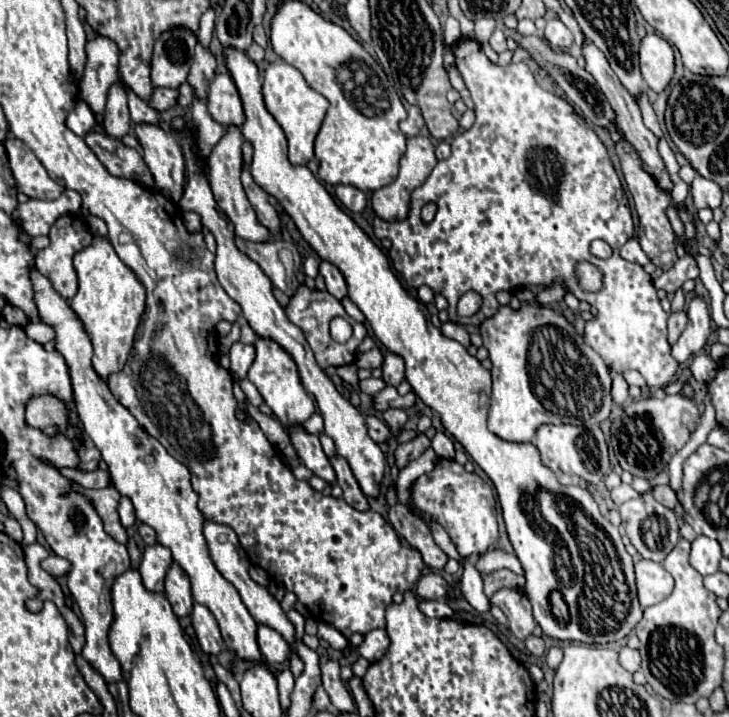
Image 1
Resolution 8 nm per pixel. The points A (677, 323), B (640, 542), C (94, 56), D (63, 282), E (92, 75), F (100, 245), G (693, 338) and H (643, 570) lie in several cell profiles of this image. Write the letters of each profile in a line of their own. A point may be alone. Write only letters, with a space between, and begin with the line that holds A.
A
B
C E
D
F
G
H

